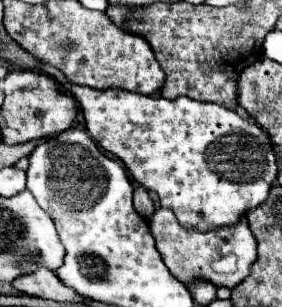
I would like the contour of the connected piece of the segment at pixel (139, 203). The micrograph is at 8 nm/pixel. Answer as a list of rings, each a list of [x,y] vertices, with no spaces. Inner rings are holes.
[[[140,185],[134,187],[134,209],[136,209],[144,219],[150,219],[152,213],[154,213],[154,203],[152,203],[152,199],[148,197],[146,189],[140,187]]]

